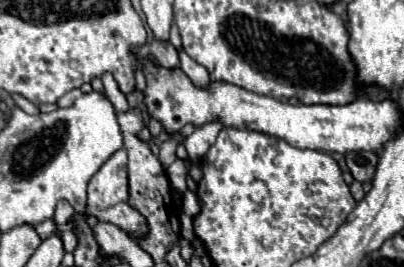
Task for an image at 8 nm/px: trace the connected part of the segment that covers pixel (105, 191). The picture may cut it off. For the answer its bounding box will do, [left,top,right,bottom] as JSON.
[87,148,147,234]

